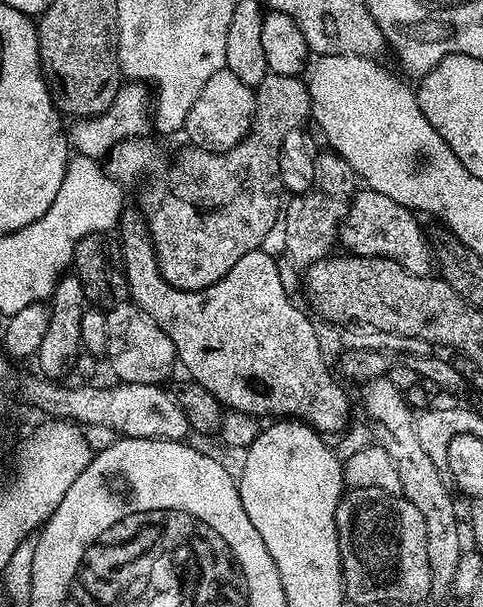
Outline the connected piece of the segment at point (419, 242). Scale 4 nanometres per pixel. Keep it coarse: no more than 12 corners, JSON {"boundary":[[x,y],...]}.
{"boundary":[[361,188],[340,224],[358,258],[429,274],[433,252],[418,215]]}

